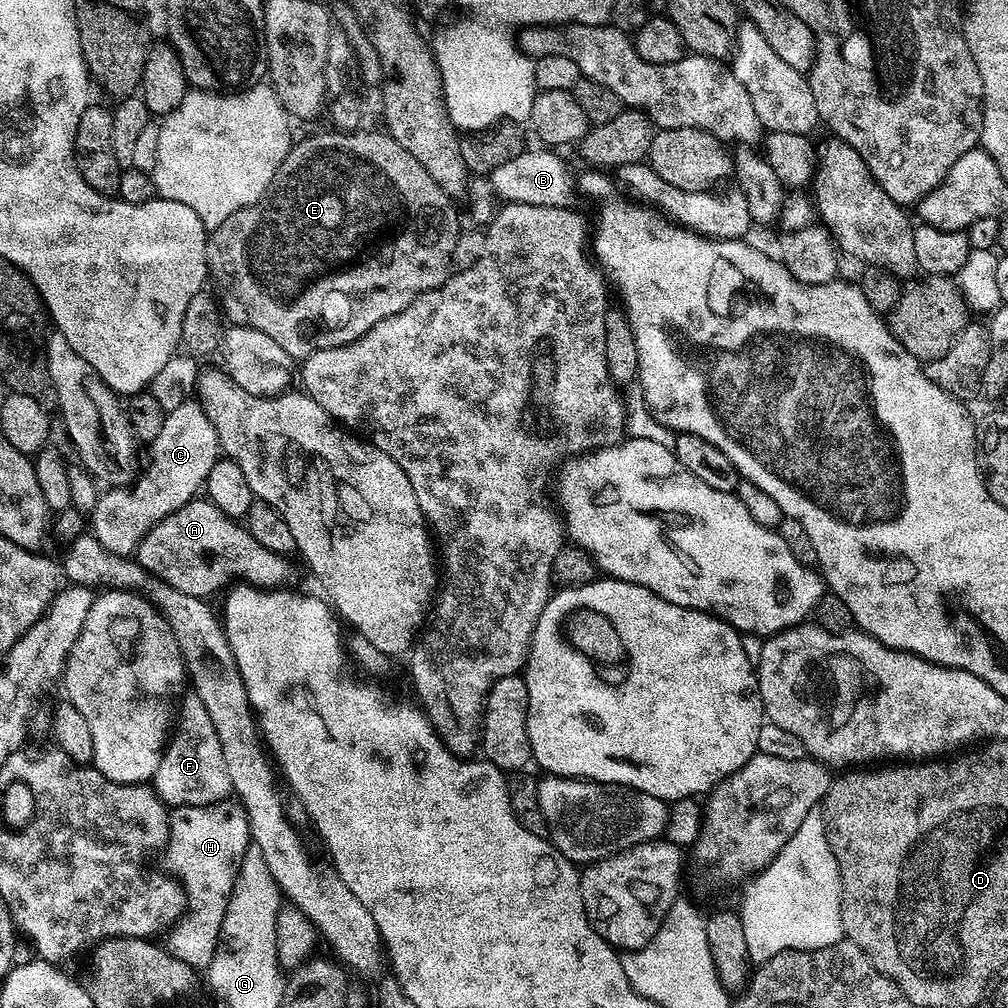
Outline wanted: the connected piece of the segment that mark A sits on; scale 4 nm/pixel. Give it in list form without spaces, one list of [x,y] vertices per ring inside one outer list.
[[[193,498],[185,506],[168,514],[162,522],[156,523],[140,540],[134,558],[155,579],[163,581],[164,584],[170,585],[172,589],[176,589],[180,593],[190,594],[191,597],[200,599],[211,597],[210,594],[218,591],[221,587],[222,590],[236,577],[240,577],[256,587],[278,588],[285,585],[282,583],[292,574],[292,568],[287,563],[289,561],[283,555],[275,554],[264,548],[257,540],[254,540],[245,525],[222,514],[206,498]]]

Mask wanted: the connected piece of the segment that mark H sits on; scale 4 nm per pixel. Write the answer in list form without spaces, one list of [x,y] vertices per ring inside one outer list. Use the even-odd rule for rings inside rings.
[[[239,802],[171,809],[168,818],[167,867],[184,885],[184,892],[188,895],[188,911],[167,933],[166,947],[169,954],[186,962],[186,966],[206,970],[210,962],[214,962],[222,918],[226,918],[226,906],[230,906],[230,894],[249,843],[248,815]]]

